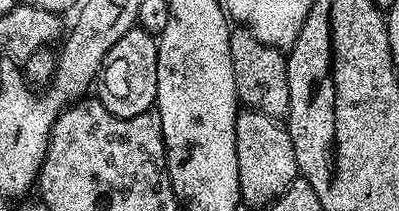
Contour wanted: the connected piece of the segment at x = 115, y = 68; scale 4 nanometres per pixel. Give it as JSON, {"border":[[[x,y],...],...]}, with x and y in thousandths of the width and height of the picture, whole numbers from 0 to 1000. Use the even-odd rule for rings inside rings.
{"border":[[[343,118],[321,156],[311,156],[311,175],[301,175],[301,194],[291,194],[291,213],[281,213],[281,232],[271,232],[271,251],[261,270],[256,322],[246,336],[246,370],[241,379],[241,431],[246,412],[241,464],[248,488],[261,498],[261,517],[271,517],[271,536],[281,536],[303,564],[328,564],[351,536],[378,521],[378,512],[388,502],[393,265],[393,180],[358,147],[356,133]]]}

